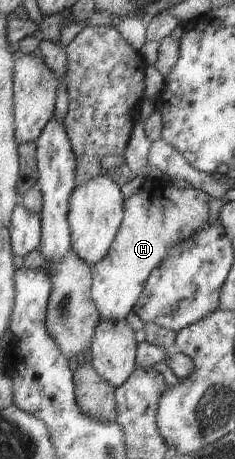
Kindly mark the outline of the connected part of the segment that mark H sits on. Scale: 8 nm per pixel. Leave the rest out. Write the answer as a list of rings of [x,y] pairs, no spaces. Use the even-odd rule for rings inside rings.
[[[164,176],[161,179],[160,181],[155,180],[155,178],[148,178],[146,184],[137,193],[125,199],[124,221],[117,232],[111,253],[103,261],[92,266],[92,298],[105,319],[115,321],[127,319],[128,315],[135,310],[141,294],[144,293],[144,287],[149,276],[156,270],[156,267],[165,261],[170,249],[191,239],[207,224],[207,217],[211,219],[212,197],[206,191],[193,186],[180,188],[171,182],[169,177]]]

